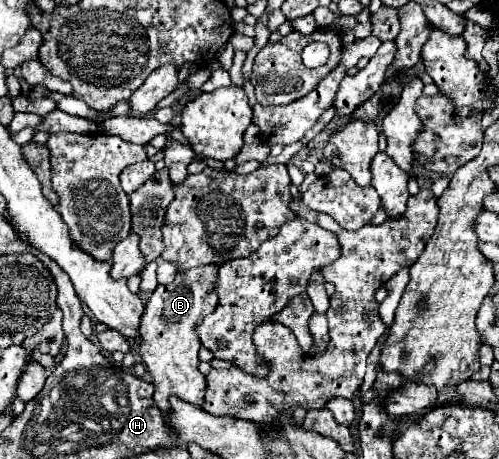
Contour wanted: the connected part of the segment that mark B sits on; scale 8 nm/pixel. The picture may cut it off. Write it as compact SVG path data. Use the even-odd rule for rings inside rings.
M199 265L195 269L177 273L173 283L157 285L157 289L153 291L153 295L145 305L145 315L141 319L139 355L147 365L147 371L151 373L155 385L153 399L163 413L171 411L169 405L171 395L189 401L193 405L199 405L199 401L203 401L205 377L197 369L199 363L197 351L201 349L201 343L195 335L195 325L201 317L213 313L217 307L217 291L215 291L217 271L219 265Z

